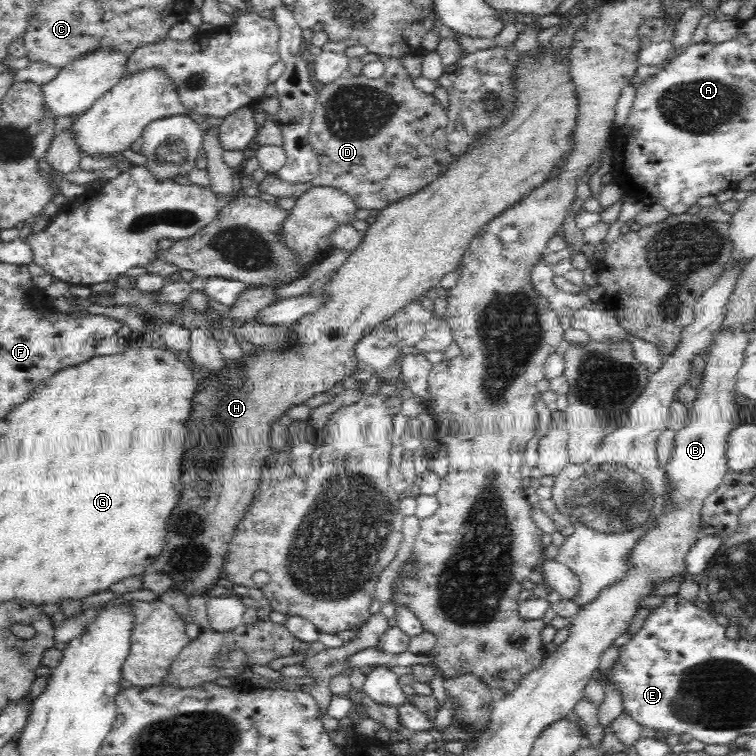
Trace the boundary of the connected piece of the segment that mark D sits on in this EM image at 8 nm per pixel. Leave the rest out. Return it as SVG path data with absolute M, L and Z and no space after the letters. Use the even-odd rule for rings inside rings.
M372 53L351 58L342 76L332 84L326 84L316 98L307 137L319 160L319 175L310 182L291 185L278 179L276 174L267 174L259 190L275 198L297 199L312 187L334 187L351 196L359 209L369 208L373 213L382 211L404 196L416 194L440 176L440 172L445 172L455 156L447 147L447 111L442 109L434 95L416 88L414 82L400 58ZM374 61L382 62L384 73L379 78L370 79L363 74L363 68Z

